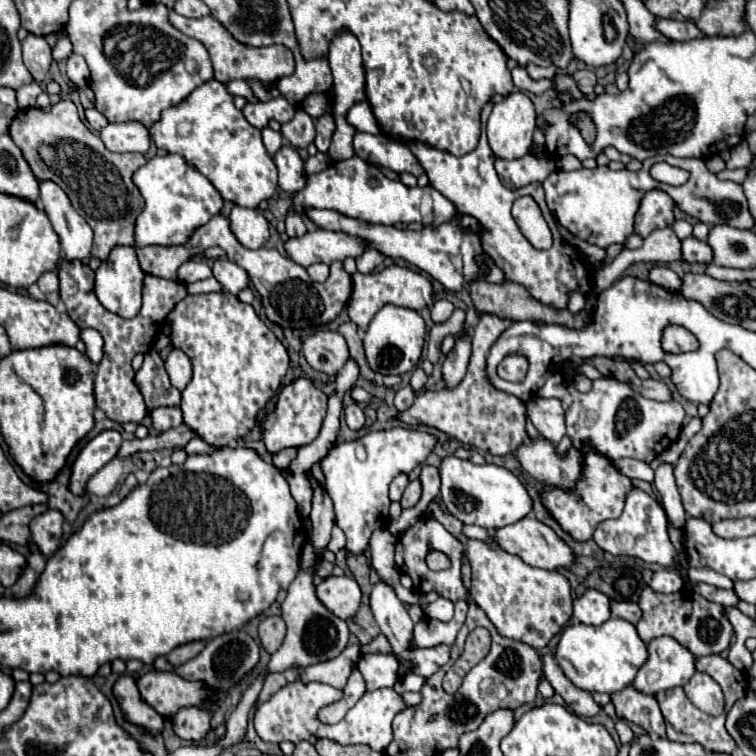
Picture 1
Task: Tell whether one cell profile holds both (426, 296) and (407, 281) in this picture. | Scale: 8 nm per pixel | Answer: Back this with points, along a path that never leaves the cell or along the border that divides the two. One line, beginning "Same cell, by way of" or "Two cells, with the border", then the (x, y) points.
Same cell, by way of (425, 291)

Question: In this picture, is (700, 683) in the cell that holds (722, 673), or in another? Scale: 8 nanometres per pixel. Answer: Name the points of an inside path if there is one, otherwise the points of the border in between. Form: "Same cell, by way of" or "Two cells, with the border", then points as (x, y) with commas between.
Two cells, with the border (697, 671), (709, 674), (722, 687), (725, 696), (725, 711)

